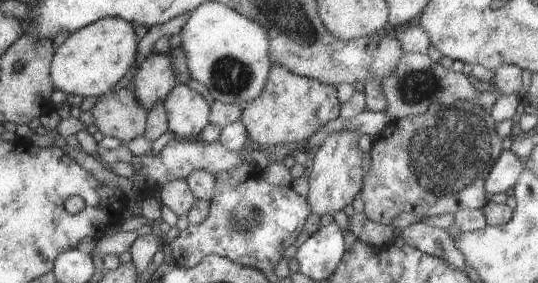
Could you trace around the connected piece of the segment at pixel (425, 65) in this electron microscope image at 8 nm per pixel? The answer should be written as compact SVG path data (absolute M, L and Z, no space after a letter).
M402 53L399 64L381 80L380 86L387 104L383 112L393 121L406 116L422 115L434 103L439 103L441 106L449 106L458 100L477 103L478 91L469 82L467 76L431 61L425 53Z

